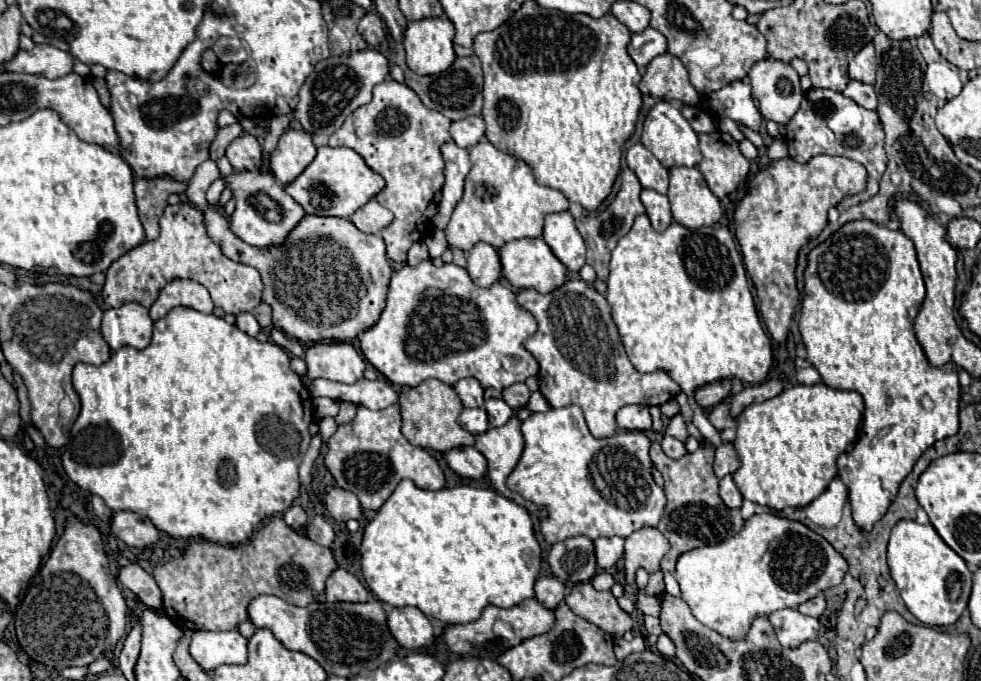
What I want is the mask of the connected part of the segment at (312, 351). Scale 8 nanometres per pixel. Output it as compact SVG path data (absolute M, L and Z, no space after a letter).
M350 341L312 343L304 353L304 361L308 365L310 379L322 377L338 383L354 383L366 369L364 357Z

